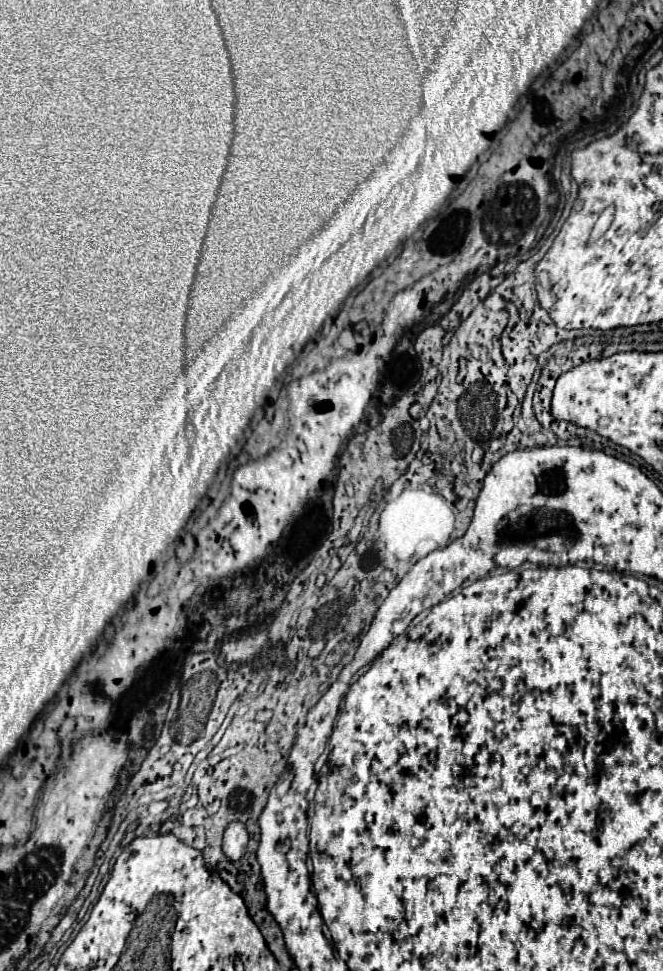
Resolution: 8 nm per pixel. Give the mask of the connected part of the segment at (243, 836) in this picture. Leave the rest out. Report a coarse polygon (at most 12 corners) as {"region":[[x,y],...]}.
{"region":[[230,822],[222,850],[232,862],[240,860],[248,844],[246,826]]}

